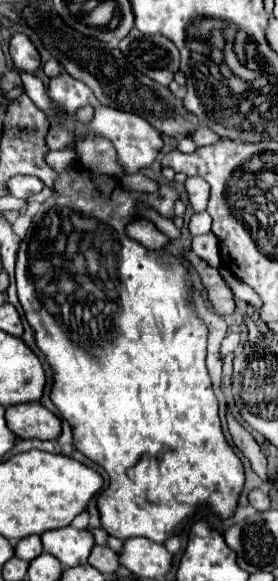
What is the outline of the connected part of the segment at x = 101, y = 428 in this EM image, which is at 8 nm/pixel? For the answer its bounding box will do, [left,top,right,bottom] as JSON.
[16,168,244,544]

